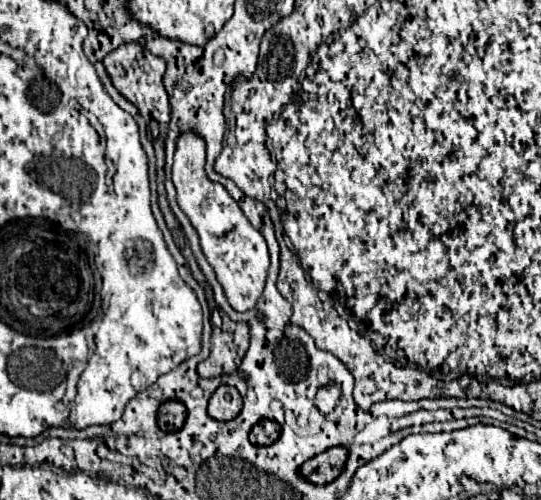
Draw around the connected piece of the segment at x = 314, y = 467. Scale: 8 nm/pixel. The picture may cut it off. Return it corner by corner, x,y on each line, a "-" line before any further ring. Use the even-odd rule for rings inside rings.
342,446
328,448
326,452
304,462
300,466
300,476
312,484
328,484
340,476
346,456
348,456
348,452

